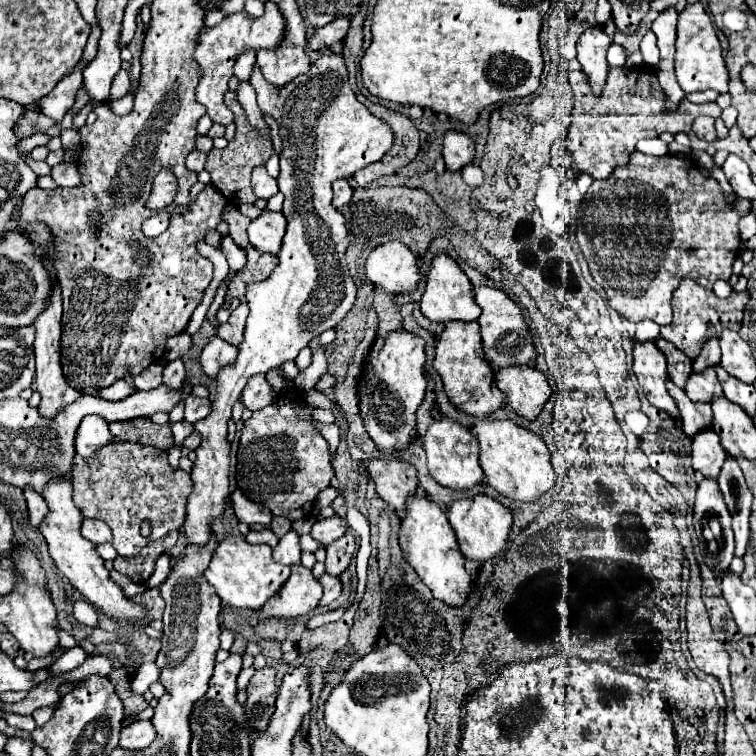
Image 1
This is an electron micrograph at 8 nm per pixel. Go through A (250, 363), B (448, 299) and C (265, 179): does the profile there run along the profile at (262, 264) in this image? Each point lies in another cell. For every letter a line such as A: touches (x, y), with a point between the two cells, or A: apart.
A: touches (265, 278)
B: apart
C: apart

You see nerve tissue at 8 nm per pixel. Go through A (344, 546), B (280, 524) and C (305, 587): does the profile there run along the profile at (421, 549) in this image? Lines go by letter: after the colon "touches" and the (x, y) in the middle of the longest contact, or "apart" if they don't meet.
A: apart
B: apart
C: apart

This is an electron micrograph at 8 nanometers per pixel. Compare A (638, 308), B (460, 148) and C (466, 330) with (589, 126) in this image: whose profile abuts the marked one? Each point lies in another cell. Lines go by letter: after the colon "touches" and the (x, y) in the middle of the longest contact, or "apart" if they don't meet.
A: touches (617, 168)
B: apart
C: apart

